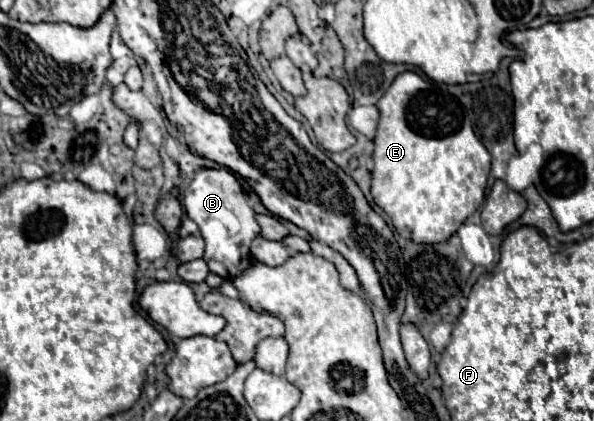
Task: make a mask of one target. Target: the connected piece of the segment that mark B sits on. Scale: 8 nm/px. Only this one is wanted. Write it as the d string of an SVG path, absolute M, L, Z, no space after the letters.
M228 169L196 171L190 187L182 195L182 201L188 217L196 221L206 241L204 261L214 275L220 275L224 279L234 279L254 263L254 257L250 253L250 243L260 235L260 225L249 203L248 194L242 189L232 171Z

